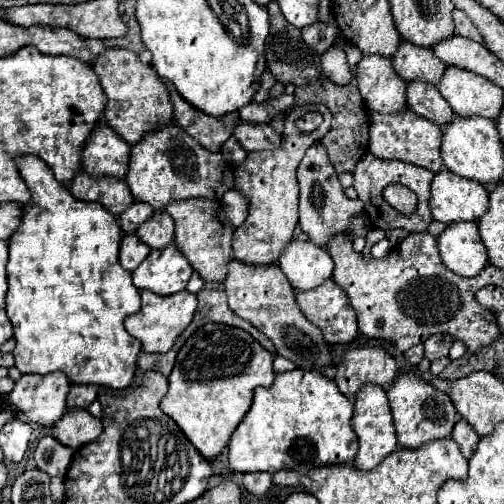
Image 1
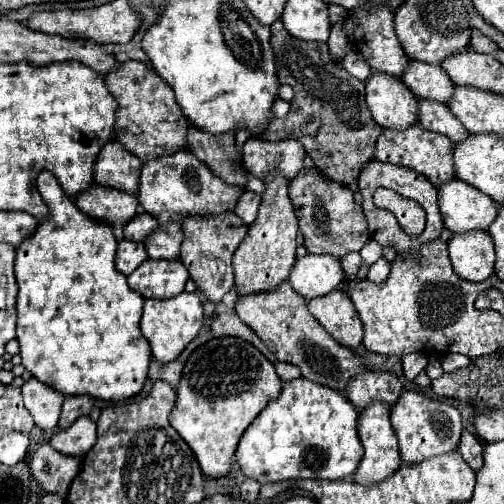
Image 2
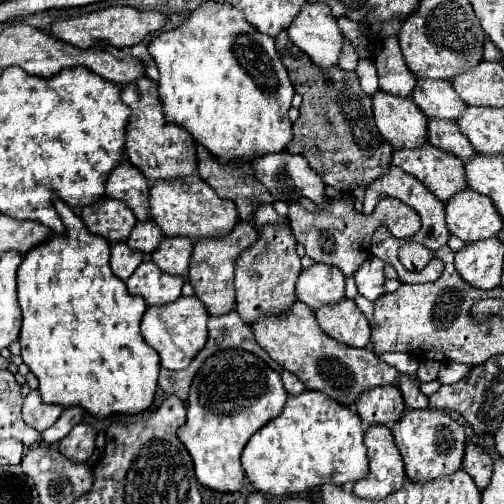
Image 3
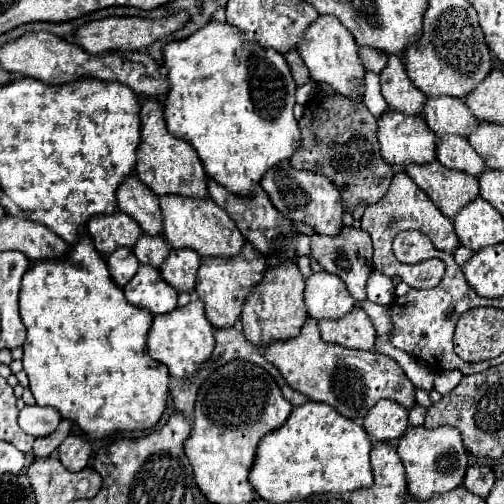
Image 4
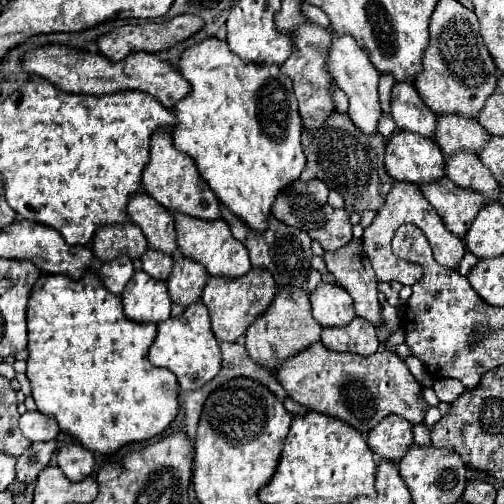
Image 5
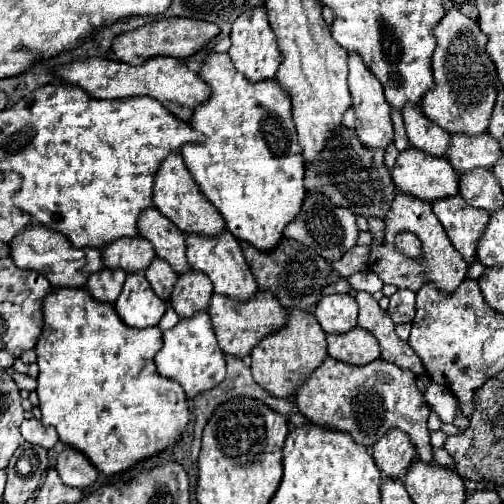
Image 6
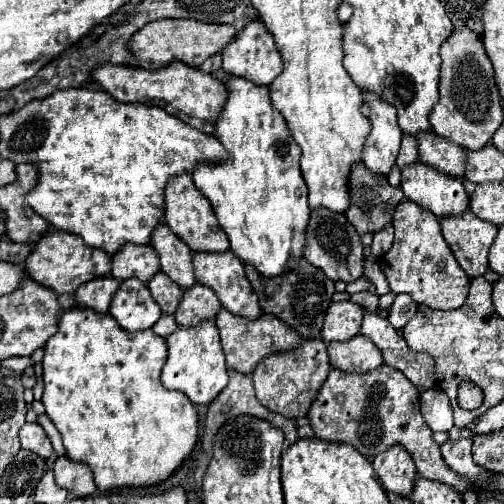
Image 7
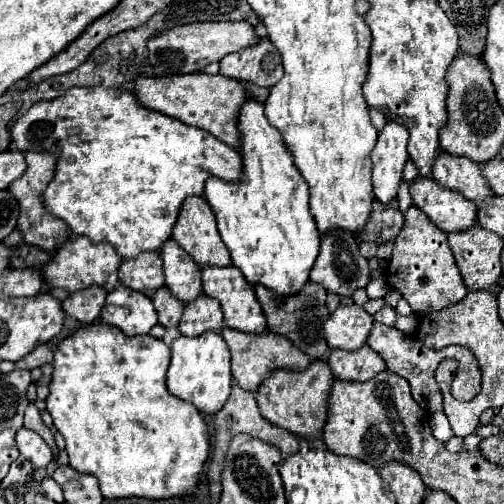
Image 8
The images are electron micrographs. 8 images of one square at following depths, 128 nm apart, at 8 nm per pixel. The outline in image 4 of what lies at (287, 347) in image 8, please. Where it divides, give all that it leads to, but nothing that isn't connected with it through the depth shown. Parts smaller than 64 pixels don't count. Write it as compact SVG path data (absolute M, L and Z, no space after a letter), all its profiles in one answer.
M244 242L240 254L236 254L234 258L200 258L196 294L204 302L206 316L212 326L228 328L238 320L244 296L248 294L248 288L252 288L252 282L260 280L264 264L264 256L250 242Z

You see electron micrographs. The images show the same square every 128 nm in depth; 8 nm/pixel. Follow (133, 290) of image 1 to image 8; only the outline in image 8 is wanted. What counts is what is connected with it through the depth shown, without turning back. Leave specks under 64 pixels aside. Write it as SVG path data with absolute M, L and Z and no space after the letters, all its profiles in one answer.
M92 322L82 324L54 348L52 380L46 408L54 418L56 430L66 440L70 466L78 472L94 474L106 498L172 498L196 490L198 476L208 458L208 428L196 406L172 396L166 390L166 370L170 348L150 334L124 336L120 328Z

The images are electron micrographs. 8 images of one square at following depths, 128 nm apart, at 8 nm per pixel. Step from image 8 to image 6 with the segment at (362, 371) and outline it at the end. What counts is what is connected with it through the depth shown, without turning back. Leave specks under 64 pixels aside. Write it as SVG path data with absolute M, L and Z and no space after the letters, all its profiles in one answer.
M360 326L348 330L346 334L328 334L326 340L328 354L334 360L348 364L366 364L380 358L380 346L376 344L376 338Z

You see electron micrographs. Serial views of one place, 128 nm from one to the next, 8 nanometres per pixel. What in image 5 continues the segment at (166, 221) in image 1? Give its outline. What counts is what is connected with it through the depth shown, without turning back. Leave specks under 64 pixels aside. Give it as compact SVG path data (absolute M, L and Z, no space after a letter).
M176 254L166 286L168 286L170 298L176 304L188 306L200 300L206 280L208 280L208 272L200 262L186 258L182 254Z

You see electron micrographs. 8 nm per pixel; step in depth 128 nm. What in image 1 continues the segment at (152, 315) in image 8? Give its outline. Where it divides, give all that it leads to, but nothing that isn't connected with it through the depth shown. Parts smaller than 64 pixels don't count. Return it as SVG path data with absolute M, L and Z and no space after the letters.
M168 244L162 250L152 250L140 268L132 272L132 278L138 290L168 296L184 290L192 272L190 262L182 256L176 244Z

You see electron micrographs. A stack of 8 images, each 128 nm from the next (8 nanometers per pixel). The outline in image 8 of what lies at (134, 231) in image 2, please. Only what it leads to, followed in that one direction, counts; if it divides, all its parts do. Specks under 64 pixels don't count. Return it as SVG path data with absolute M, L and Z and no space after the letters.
M162 286L154 292L152 302L154 302L154 308L158 312L158 322L162 326L166 326L166 328L178 326L182 310L184 310L184 302L180 302L166 286Z

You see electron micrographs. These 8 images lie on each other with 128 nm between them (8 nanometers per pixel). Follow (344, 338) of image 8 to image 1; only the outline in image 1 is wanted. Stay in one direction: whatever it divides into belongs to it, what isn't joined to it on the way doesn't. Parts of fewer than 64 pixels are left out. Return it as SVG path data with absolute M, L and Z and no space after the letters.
M292 240L278 258L278 266L294 290L310 290L332 276L332 258L324 248L306 240Z

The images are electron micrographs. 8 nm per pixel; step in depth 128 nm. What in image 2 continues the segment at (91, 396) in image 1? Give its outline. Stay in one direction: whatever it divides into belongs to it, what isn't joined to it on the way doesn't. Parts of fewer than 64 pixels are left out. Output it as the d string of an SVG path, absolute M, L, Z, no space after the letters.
M76 394L76 396L66 396L64 404L62 404L62 416L60 416L60 430L68 428L76 418L90 414L90 408L94 404L94 398L86 396L86 394Z

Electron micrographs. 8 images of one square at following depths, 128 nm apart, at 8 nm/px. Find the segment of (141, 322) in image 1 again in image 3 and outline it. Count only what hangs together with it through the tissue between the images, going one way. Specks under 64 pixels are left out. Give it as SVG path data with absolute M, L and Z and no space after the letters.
M180 296L172 304L148 306L142 316L142 336L158 352L160 364L168 370L180 370L190 364L198 350L206 344L208 312L196 296Z

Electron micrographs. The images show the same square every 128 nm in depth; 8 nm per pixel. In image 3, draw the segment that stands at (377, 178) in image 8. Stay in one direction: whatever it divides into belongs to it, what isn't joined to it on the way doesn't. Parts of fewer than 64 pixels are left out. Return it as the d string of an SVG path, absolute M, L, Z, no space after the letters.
M322 2L302 4L298 16L288 26L288 38L320 68L338 64L342 32L330 8Z

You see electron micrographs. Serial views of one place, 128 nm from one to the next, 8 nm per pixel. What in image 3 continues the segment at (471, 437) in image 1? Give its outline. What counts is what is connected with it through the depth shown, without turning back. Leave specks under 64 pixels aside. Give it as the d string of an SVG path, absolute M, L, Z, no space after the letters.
M476 444L466 446L462 466L472 476L472 480L476 482L476 486L480 490L484 490L488 486L488 480L492 474L492 458L480 446L476 446Z

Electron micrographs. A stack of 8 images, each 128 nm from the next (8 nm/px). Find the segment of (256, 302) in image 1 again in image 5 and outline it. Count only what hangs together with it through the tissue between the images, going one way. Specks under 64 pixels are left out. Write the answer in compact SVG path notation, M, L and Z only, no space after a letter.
M314 342L292 358L286 358L278 366L276 376L298 404L340 418L360 432L368 432L388 414L400 414L408 422L418 424L424 420L428 408L420 382L406 368L404 360L388 350L372 356L356 356L352 352L332 352L322 342Z

